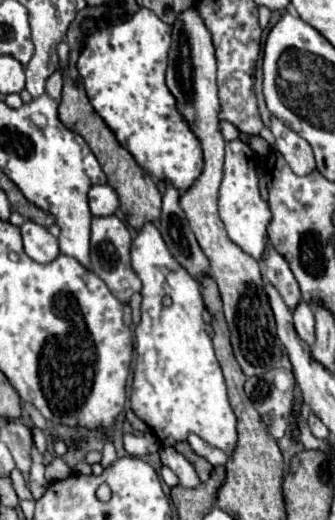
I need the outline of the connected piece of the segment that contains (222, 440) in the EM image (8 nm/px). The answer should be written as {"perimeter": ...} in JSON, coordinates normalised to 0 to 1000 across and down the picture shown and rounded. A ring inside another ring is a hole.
{"perimeter":[[[436,431],[406,462],[394,465],[394,508],[400,523],[424,538],[424,615],[400,635],[406,650],[406,704],[394,719],[388,738],[388,785],[394,792],[430,808],[478,854],[490,858],[525,858],[531,850],[555,850],[567,835],[597,838],[609,850],[621,850],[633,862],[657,862],[675,873],[693,873],[710,850],[704,835],[704,800],[687,785],[681,762],[675,762],[675,738],[657,712],[657,700],[639,685],[633,654],[615,642],[615,623],[603,615],[603,565],[597,546],[525,508],[519,492],[501,485],[472,438],[460,431]],[[490,569],[507,569],[513,585],[496,588],[484,581]]]}

